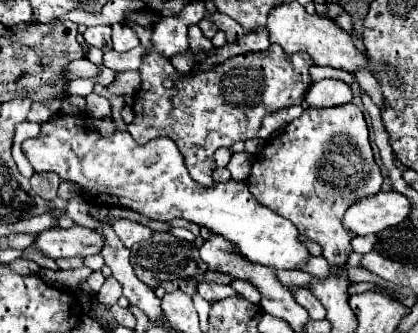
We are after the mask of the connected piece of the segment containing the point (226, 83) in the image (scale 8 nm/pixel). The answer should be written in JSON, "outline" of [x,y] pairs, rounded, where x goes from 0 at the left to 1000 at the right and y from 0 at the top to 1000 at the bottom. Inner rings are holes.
{"outline":[[[646,132],[632,156],[555,168],[502,216],[435,228],[416,210],[407,180],[359,150],[335,198],[340,264],[321,294],[321,366],[306,372],[306,396],[330,432],[349,432],[373,408],[416,420],[455,529],[474,553],[502,559],[512,553],[507,511],[517,505],[512,456],[560,426],[612,414],[632,348],[718,312],[727,276],[746,252],[737,222],[746,192],[732,156],[684,162],[665,132]],[[392,240],[416,240],[421,264],[392,264]]]}

